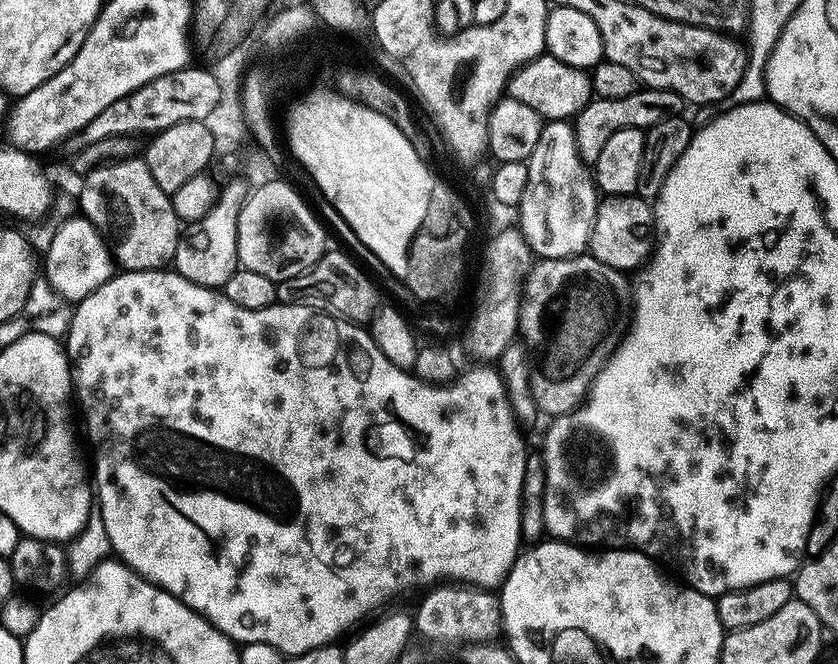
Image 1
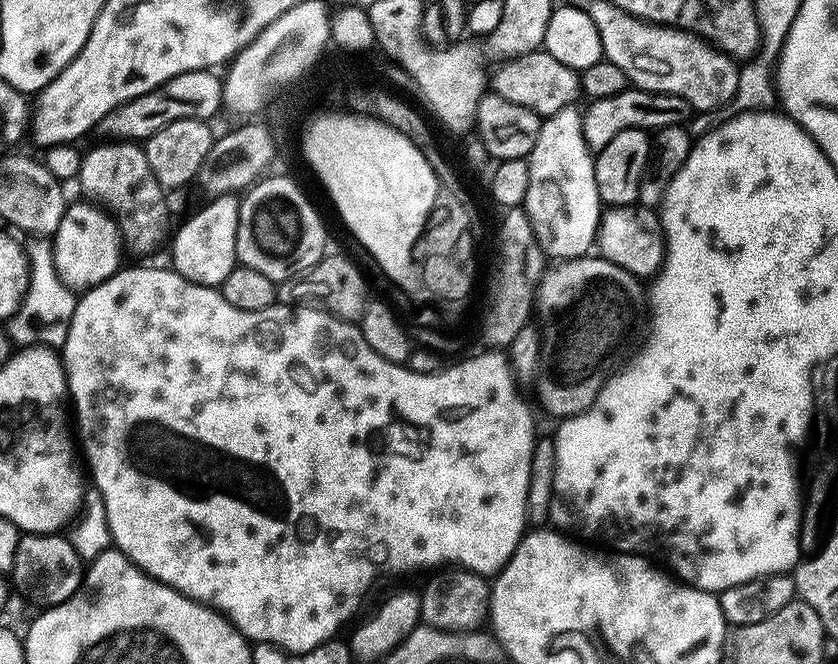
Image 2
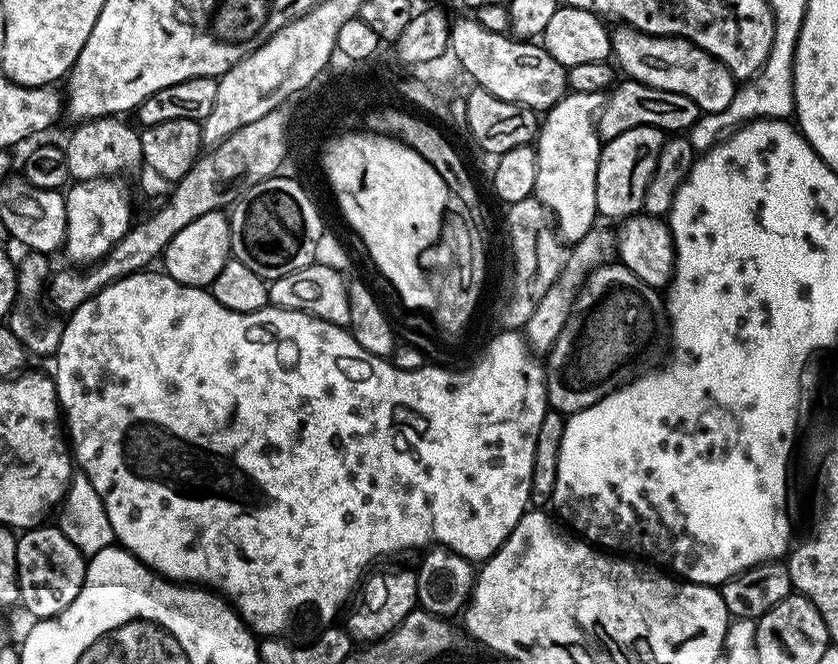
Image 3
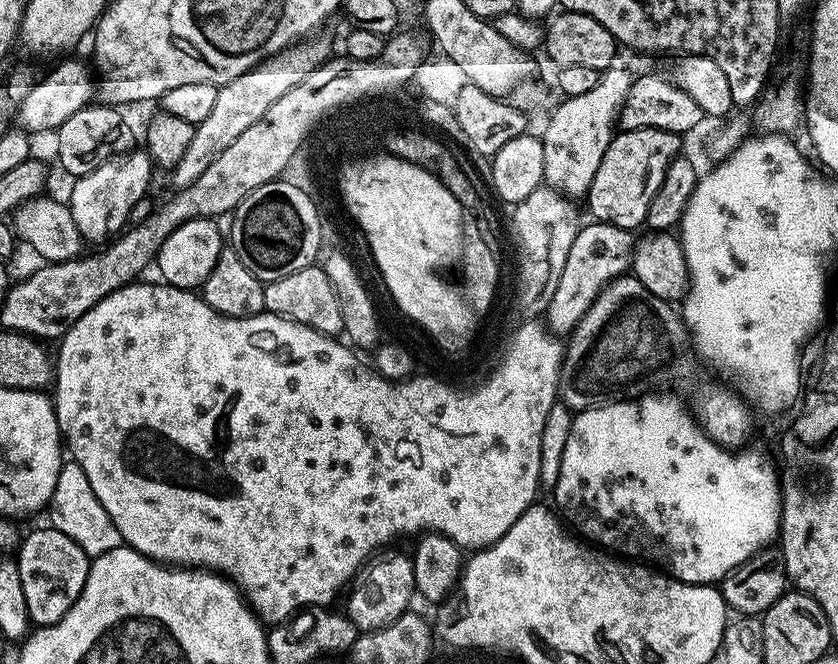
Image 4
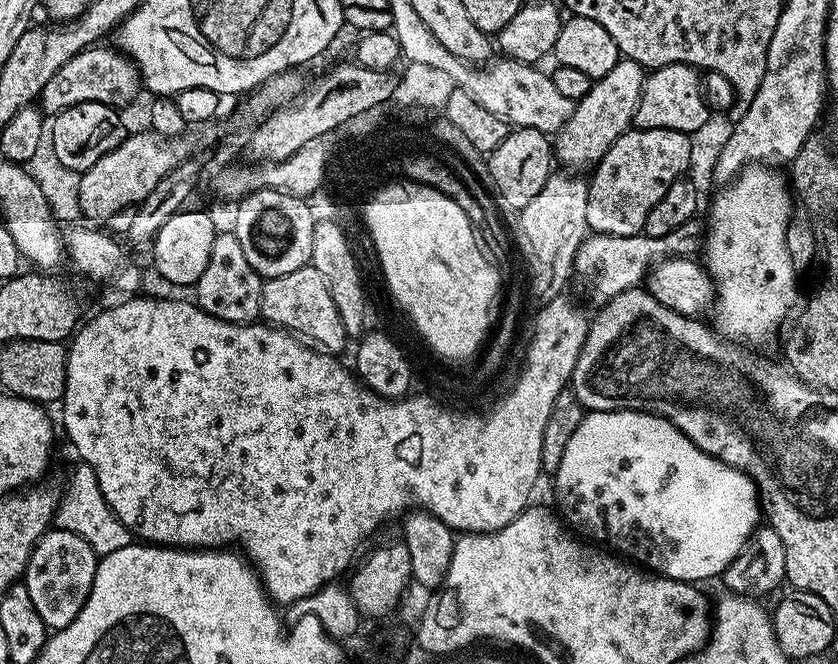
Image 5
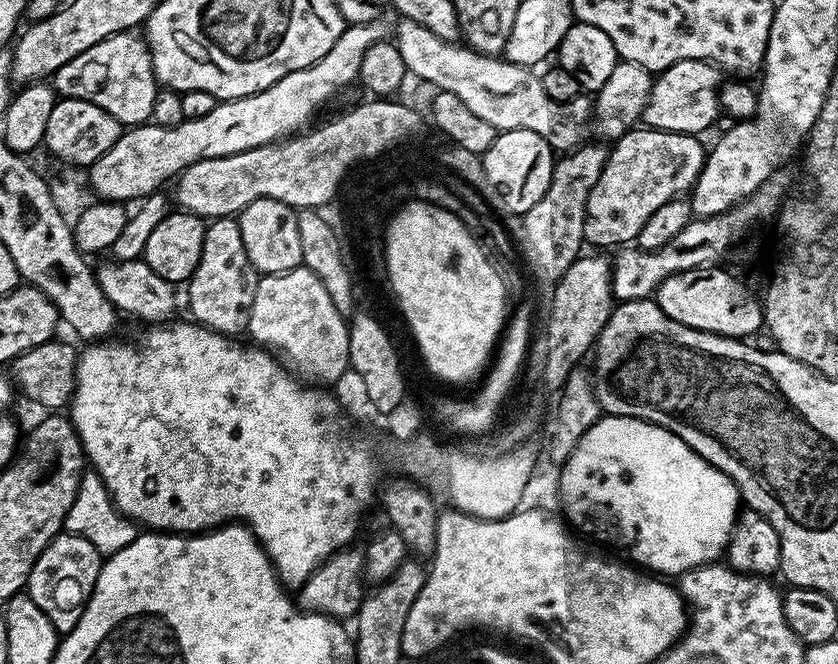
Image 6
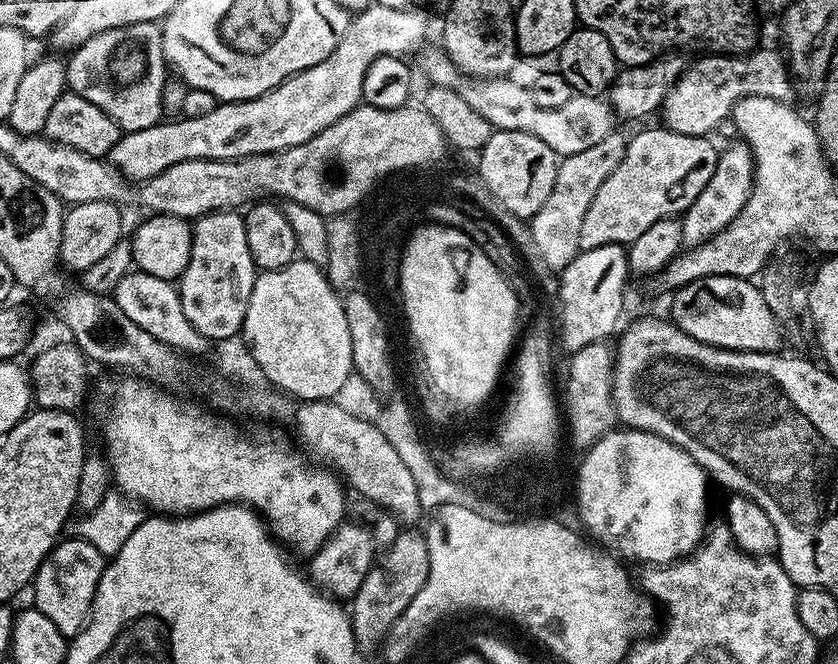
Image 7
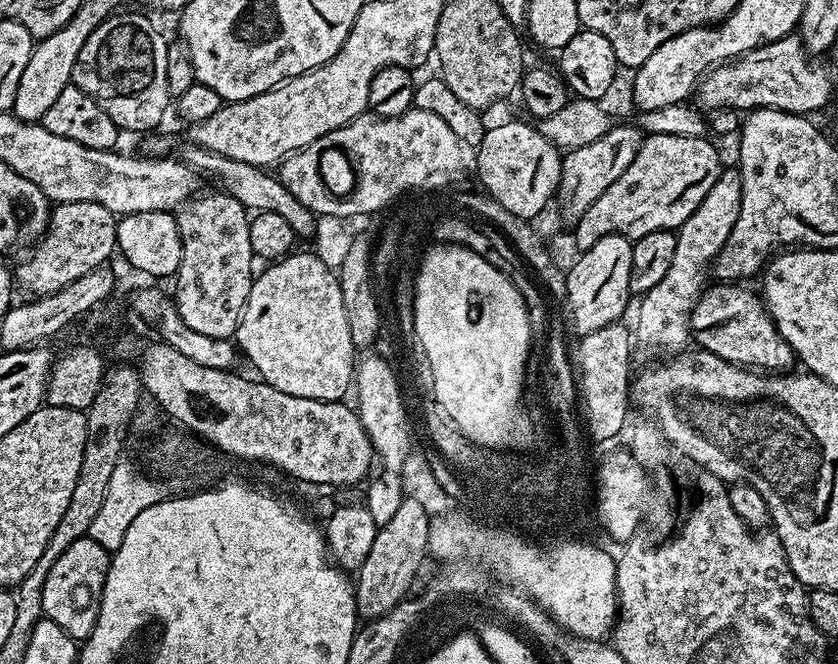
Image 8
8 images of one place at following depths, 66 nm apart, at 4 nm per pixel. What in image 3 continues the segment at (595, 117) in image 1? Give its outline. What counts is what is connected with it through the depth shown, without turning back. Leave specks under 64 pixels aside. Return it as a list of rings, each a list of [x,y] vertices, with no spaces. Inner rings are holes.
[[[624,78],[611,89],[605,99],[604,107],[598,113],[596,130],[604,142],[618,138],[618,134],[626,134],[626,130],[634,130],[634,126],[654,126],[665,134],[684,134],[696,124],[701,115],[698,105],[682,94],[658,90]]]

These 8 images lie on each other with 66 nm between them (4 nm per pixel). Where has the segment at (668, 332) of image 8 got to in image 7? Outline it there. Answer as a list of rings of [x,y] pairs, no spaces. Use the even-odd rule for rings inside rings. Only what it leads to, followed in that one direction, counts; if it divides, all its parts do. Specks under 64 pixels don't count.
[[[732,143],[736,144],[730,145],[725,152],[723,149],[717,155],[714,175],[711,176],[710,182],[706,182],[702,194],[698,194],[698,198],[694,198],[691,206],[682,213],[680,225],[685,245],[703,244],[711,236],[718,234],[726,226],[730,226],[730,222],[734,222],[734,218],[738,218],[742,206],[746,206],[746,198],[750,198],[754,171],[752,154],[749,152],[747,144]]]

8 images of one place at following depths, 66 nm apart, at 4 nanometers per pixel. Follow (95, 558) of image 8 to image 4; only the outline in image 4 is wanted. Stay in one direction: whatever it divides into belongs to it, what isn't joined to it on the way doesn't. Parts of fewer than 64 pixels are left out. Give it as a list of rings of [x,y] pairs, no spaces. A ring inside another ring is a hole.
[[[44,526],[34,529],[25,540],[23,537],[19,541],[14,559],[18,574],[22,574],[22,594],[26,594],[29,621],[36,626],[57,624],[74,606],[86,586],[90,557],[78,542],[66,538],[66,534],[51,526]]]

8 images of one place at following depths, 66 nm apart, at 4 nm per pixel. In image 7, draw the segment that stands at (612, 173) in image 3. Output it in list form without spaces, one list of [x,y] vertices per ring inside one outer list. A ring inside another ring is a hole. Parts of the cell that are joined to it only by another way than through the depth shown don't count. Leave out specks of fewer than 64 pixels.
[[[644,128],[636,137],[631,137],[626,146],[626,154],[618,166],[614,166],[614,174],[598,186],[598,194],[594,194],[594,202],[590,202],[590,210],[586,210],[586,218],[582,218],[582,234],[578,234],[578,246],[581,252],[594,250],[607,244],[629,245],[634,238],[639,238],[654,226],[654,222],[679,217],[691,204],[706,182],[714,175],[714,166],[718,148],[711,144],[708,136],[687,136],[672,132],[669,128]]]

